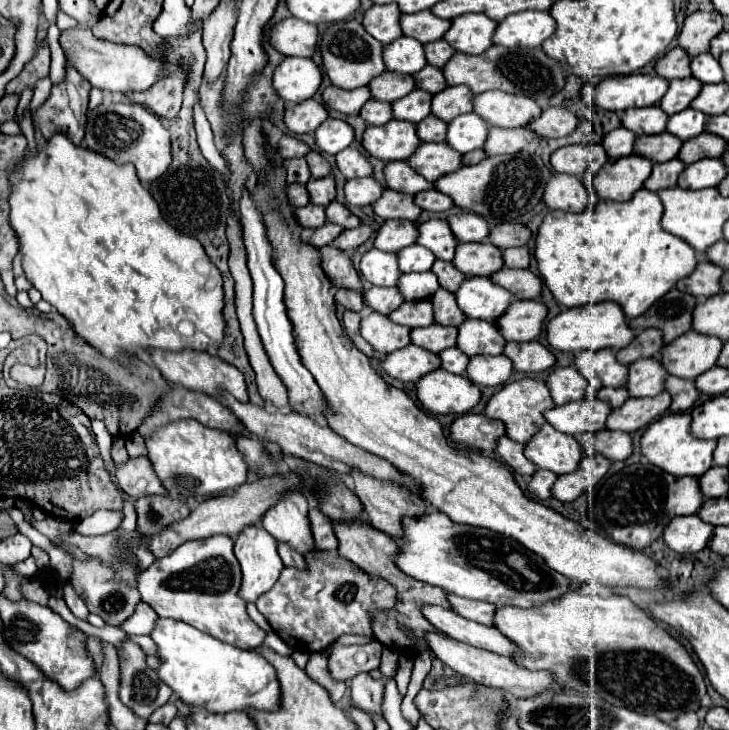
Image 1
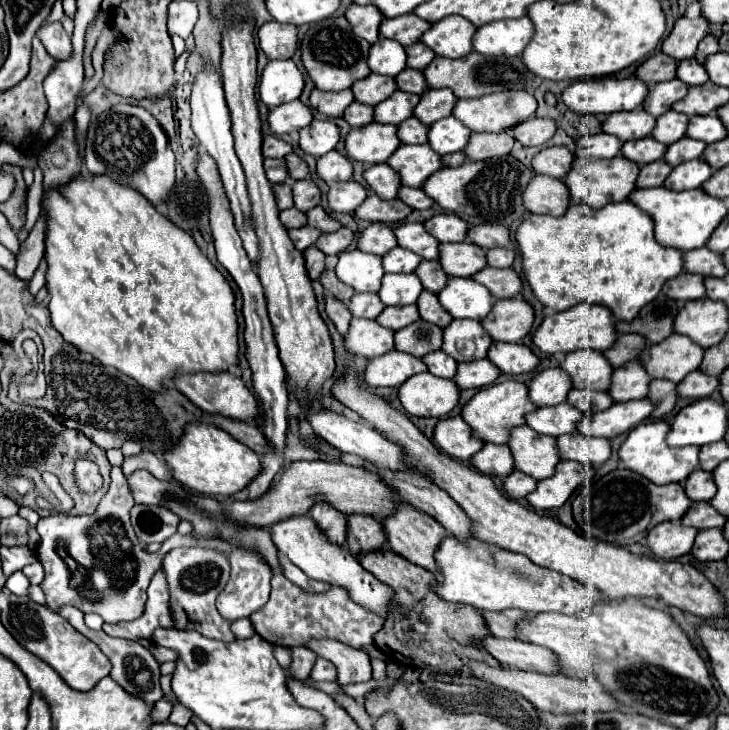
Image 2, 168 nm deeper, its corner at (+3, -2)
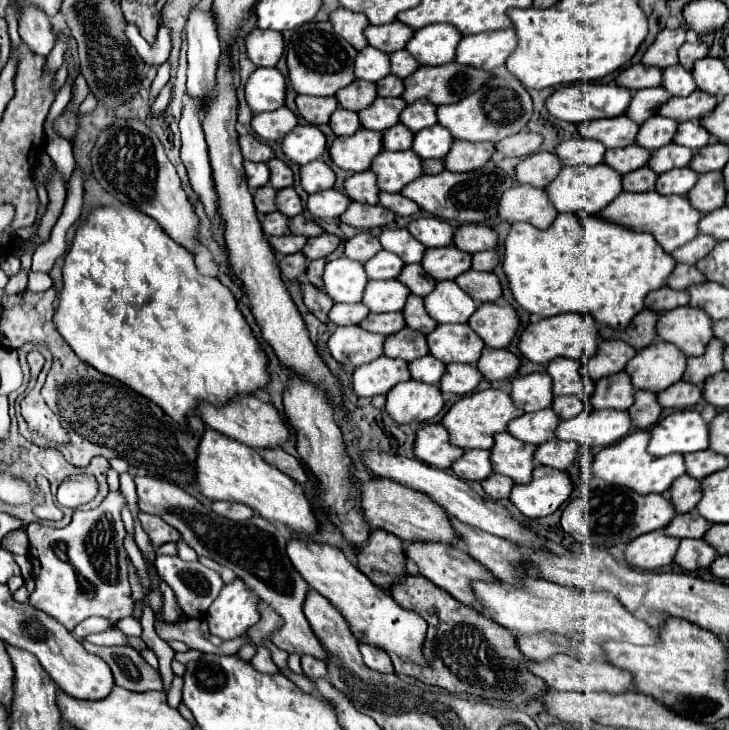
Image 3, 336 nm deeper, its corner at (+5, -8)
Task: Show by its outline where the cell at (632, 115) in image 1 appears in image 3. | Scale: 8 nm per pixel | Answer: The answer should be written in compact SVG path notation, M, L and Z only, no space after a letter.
M627 116L603 118L597 122L583 122L577 126L583 138L593 138L601 142L605 148L625 148L635 144L635 136L639 126Z

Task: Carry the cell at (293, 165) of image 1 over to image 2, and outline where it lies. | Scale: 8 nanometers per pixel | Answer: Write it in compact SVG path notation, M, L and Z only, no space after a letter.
M267 158L265 160L265 170L267 170L267 178L273 182L273 184L281 184L281 182L291 182L291 176L287 172L287 162L281 158L277 160L271 160Z

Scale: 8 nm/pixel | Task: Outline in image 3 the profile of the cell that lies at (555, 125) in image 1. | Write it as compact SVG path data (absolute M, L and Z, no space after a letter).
M523 130L519 134L513 134L509 138L503 138L501 142L495 144L495 150L499 150L503 156L519 156L519 158L525 158L533 152L539 150L541 146L541 136L539 134L533 134L529 130Z

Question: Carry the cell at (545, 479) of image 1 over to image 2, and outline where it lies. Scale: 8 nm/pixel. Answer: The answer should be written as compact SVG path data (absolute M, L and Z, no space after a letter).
M515 470L515 472L513 472L511 476L507 476L507 480L505 480L505 490L507 490L507 494L509 494L511 498L515 498L515 500L525 498L525 496L531 494L535 488L537 488L537 480L531 478L531 476L527 476L527 474L523 474L523 472L519 472L519 470Z

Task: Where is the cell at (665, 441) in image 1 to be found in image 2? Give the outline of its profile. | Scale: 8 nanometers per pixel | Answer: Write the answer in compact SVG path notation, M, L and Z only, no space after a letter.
M655 420L655 422L639 424L637 428L633 428L619 450L619 458L623 460L625 468L649 478L655 484L687 480L687 476L699 468L699 448L695 448L695 446L671 448L667 444L669 430L671 430L671 422L667 422L667 420Z

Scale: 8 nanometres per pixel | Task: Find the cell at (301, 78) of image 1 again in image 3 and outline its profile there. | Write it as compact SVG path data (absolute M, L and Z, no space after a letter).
M257 68L245 84L245 100L251 112L271 112L285 106L285 86L277 68Z

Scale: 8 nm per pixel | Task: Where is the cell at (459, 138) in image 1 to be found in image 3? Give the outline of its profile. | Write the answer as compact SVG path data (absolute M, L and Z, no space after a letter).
M435 124L431 128L419 130L413 136L413 150L419 158L445 158L453 144L453 138L449 130L445 130L441 124Z

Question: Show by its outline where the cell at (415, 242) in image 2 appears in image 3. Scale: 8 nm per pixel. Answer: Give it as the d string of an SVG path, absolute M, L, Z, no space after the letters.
M385 228L381 232L379 240L387 252L397 254L405 264L421 262L423 254L425 254L425 246L421 246L421 242L417 242L405 228L401 228L401 230Z

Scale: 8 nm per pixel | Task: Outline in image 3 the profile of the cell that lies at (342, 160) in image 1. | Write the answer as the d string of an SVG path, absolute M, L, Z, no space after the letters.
M313 160L305 166L301 166L299 178L301 178L301 186L307 194L315 194L319 190L333 188L333 184L335 184L335 174L323 160Z

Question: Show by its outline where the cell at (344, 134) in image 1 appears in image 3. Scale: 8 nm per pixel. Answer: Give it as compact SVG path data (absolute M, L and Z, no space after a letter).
M305 124L293 128L285 138L281 138L283 154L295 164L307 164L325 152L325 136L317 126Z

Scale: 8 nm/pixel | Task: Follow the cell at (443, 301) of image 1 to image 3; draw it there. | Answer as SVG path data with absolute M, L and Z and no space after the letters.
M413 294L407 298L407 304L403 308L403 318L405 318L405 326L409 326L411 330L417 330L417 332L423 332L423 334L433 332L437 326L437 322L425 312L423 298L413 296Z

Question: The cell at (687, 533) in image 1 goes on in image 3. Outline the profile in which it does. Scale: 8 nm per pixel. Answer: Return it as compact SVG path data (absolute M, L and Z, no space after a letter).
M653 530L625 546L625 560L641 570L657 570L673 562L677 546L679 538L669 538L663 530Z

